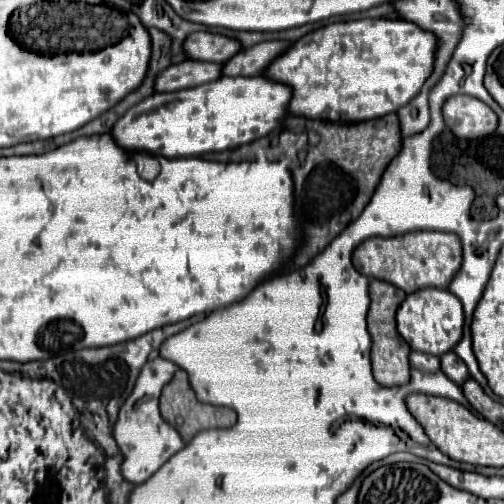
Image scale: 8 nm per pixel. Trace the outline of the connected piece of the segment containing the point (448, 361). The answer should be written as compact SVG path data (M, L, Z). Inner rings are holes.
M448 352L446 356L440 356L440 362L442 362L442 372L450 380L454 380L458 384L464 384L464 380L468 378L468 368L466 368L466 364L462 364L462 360L454 352Z

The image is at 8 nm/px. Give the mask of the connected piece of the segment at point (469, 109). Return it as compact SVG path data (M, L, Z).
M458 94L446 100L442 116L448 130L464 140L476 140L494 134L498 126L498 118L492 108L466 94Z

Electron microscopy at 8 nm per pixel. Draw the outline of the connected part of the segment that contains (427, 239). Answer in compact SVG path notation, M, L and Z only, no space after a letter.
M416 230L392 238L368 238L356 248L356 252L352 252L352 264L360 274L390 282L402 288L406 294L428 286L448 288L452 276L460 268L460 262L462 262L460 238L456 234L428 230Z

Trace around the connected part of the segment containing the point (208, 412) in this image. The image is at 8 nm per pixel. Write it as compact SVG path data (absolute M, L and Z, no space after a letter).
M176 370L174 378L162 388L162 396L160 396L160 414L162 418L174 426L182 440L188 442L194 434L198 434L200 430L208 430L208 428L230 428L236 422L236 412L230 408L222 408L222 406L212 406L212 404L202 404L196 400L194 390L188 384L188 374L184 370Z

